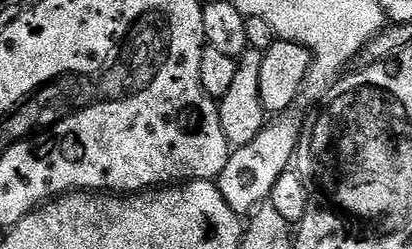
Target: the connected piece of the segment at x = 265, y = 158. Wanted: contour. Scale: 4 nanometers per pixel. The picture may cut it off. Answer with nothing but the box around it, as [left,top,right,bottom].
[215,110,302,213]

